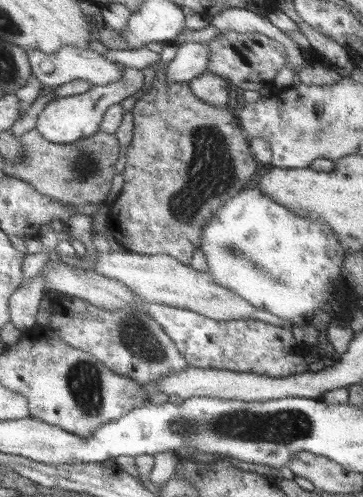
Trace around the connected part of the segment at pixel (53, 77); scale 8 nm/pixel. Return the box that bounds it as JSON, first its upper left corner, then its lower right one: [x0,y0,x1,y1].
[27,46,123,89]

